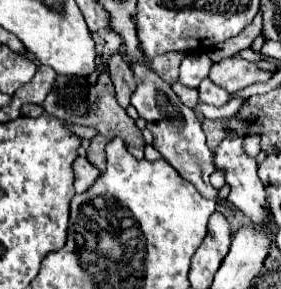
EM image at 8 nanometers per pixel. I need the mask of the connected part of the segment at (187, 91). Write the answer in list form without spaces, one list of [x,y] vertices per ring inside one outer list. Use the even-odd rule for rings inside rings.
[[[179,82],[173,84],[171,88],[173,88],[173,92],[179,96],[179,100],[181,100],[185,106],[189,106],[189,108],[195,108],[195,106],[197,106],[197,102],[199,102],[197,90],[191,90],[191,88],[187,88],[187,86],[179,84]]]

